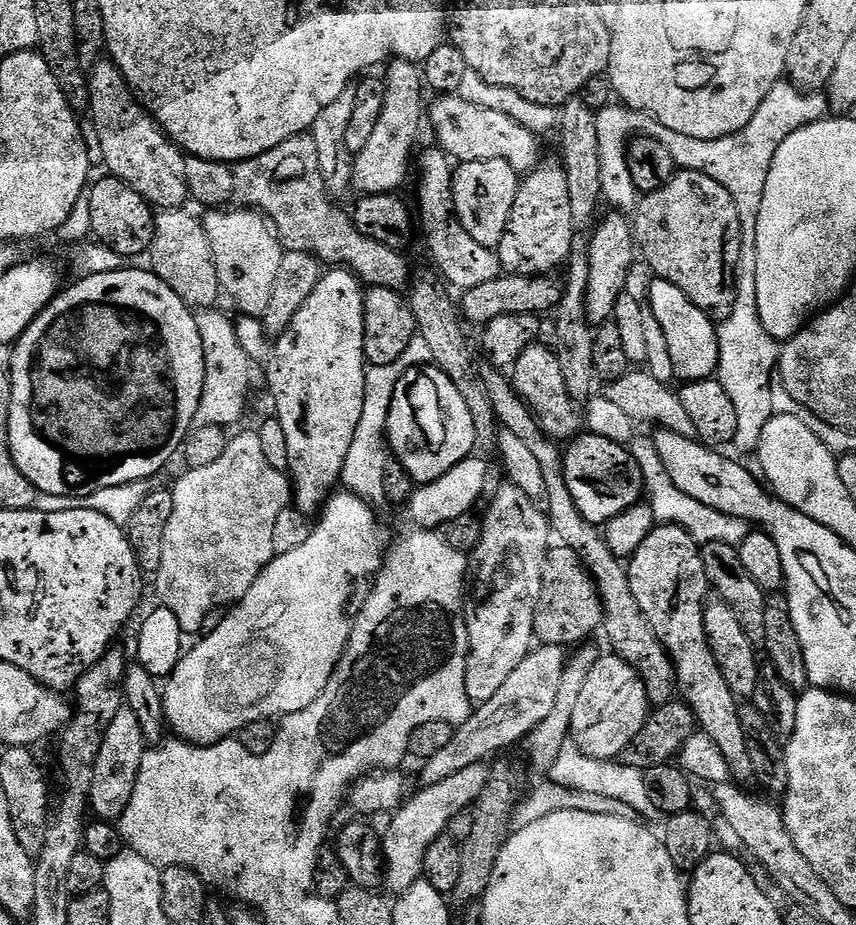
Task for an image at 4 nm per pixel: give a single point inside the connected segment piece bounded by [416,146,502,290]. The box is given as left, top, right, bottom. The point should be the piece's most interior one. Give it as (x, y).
(464, 263)

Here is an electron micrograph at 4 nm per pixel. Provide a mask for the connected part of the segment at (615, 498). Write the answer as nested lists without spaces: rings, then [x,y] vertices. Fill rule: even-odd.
[[[580,434],[567,445],[567,448],[562,456],[564,487],[568,490],[569,498],[576,503],[580,515],[589,522],[603,526],[610,518],[622,514],[629,505],[641,499],[640,469],[625,445],[610,442],[610,438]]]

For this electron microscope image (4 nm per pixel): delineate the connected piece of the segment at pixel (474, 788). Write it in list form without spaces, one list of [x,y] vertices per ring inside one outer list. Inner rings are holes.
[[[487,763],[466,766],[458,774],[450,774],[437,784],[428,784],[416,797],[405,799],[396,809],[388,829],[382,832],[383,841],[383,887],[392,892],[408,892],[417,887],[424,875],[426,850],[437,838],[445,835],[450,818],[459,812],[467,812],[476,803],[476,799],[486,790],[490,768]]]

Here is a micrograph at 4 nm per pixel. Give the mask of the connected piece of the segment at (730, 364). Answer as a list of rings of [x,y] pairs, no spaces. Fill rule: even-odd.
[[[751,295],[742,297],[740,304],[733,306],[732,313],[724,321],[719,321],[716,338],[720,361],[716,363],[715,375],[726,394],[730,394],[730,402],[734,402],[736,411],[734,444],[748,450],[755,449],[764,423],[774,412],[770,381],[778,364],[777,341],[767,336],[761,328],[756,319],[756,306]]]

